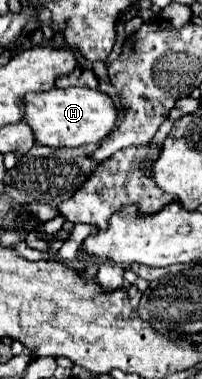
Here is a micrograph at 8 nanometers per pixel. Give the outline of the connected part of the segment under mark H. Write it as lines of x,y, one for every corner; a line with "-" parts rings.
69,87
25,95
25,121
31,125
37,143
49,147
97,145
115,129
117,113
113,99
99,89

